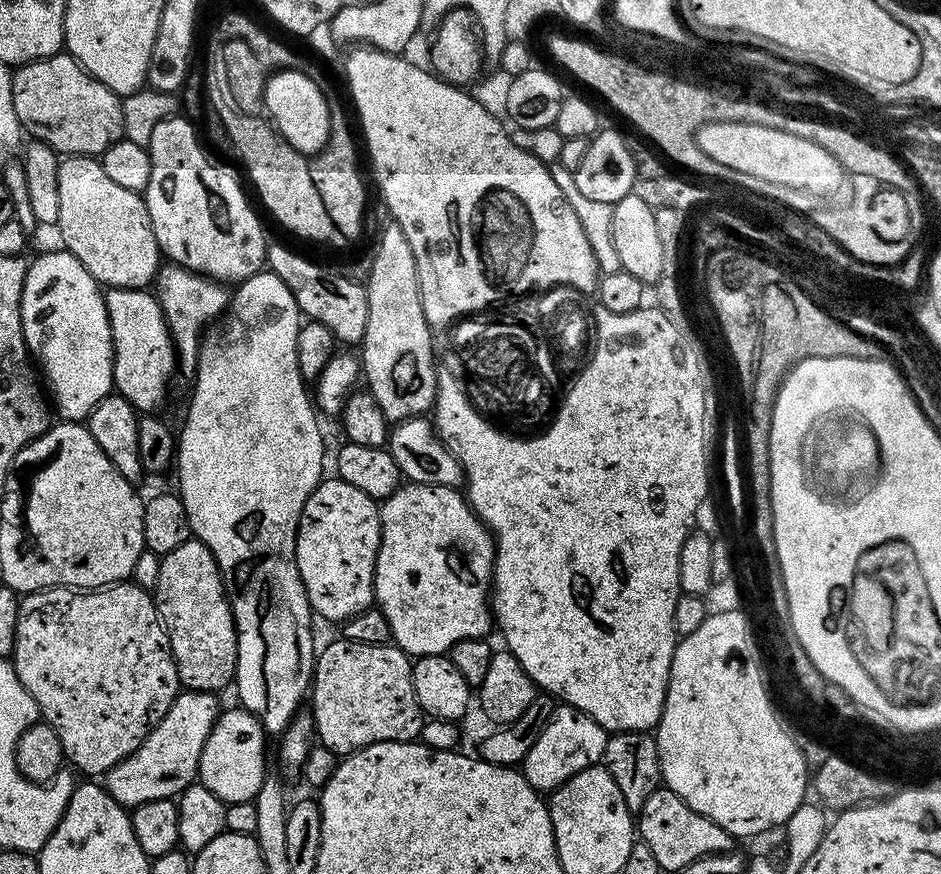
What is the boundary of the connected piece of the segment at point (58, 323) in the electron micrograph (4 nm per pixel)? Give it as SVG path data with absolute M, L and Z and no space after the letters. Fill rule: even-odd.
M65 248L46 252L28 265L20 303L20 325L24 343L40 360L39 367L45 383L49 384L47 387L59 417L66 422L85 421L94 406L113 389L111 324L102 286L72 252Z

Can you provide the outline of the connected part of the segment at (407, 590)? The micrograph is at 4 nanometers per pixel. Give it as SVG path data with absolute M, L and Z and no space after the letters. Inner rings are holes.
M404 482L382 501L379 509L380 549L374 600L389 623L395 647L403 648L412 658L443 656L466 638L487 637L494 628L490 589L496 541L467 499L455 488Z

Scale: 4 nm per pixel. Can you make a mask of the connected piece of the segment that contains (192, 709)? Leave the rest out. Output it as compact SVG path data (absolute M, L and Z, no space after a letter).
M181 691L167 714L150 730L142 746L138 746L134 754L114 765L112 771L107 773L106 787L111 796L119 801L125 799L124 791L131 786L135 769L137 805L149 804L155 800L172 800L186 791L197 779L206 738L210 738L210 730L214 730L216 719L222 711L222 705L216 699L218 696L215 692Z

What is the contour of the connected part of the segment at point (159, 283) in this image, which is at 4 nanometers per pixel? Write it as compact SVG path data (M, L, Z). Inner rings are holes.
M169 263L156 273L154 295L160 302L175 345L179 371L184 371L188 378L195 377L202 333L213 321L223 317L230 299L229 289L221 281L209 280L208 277L191 272L188 268L181 268L179 264Z

